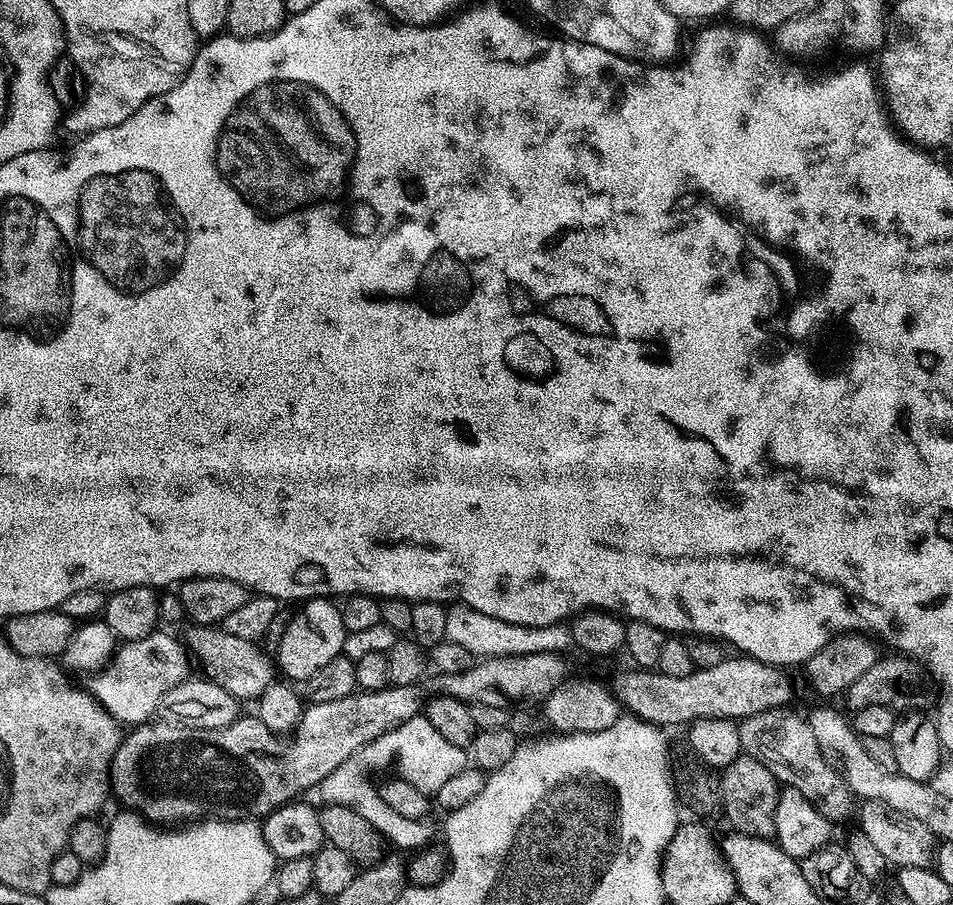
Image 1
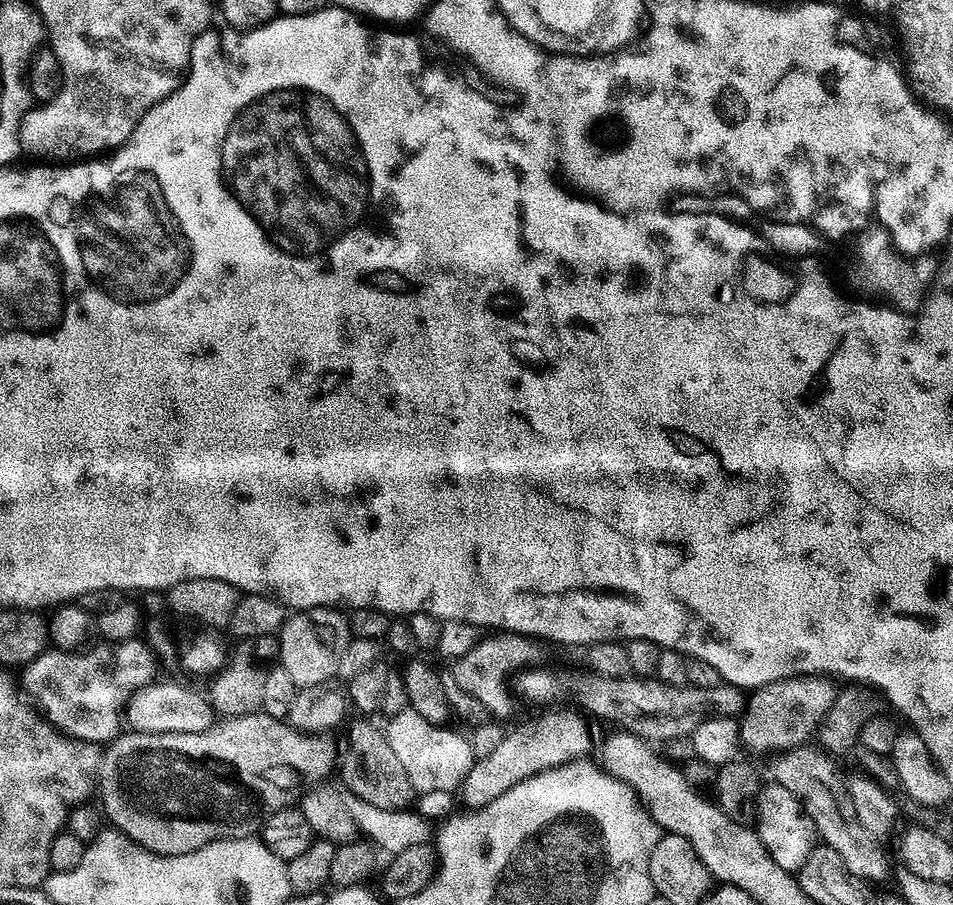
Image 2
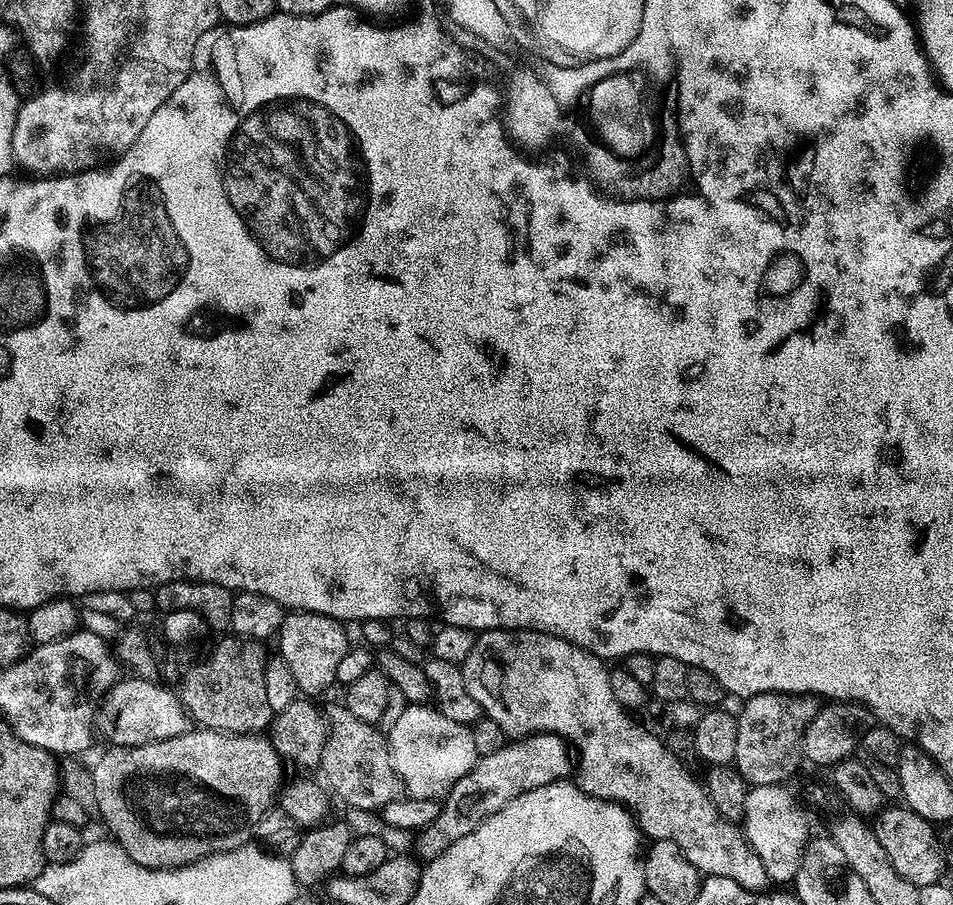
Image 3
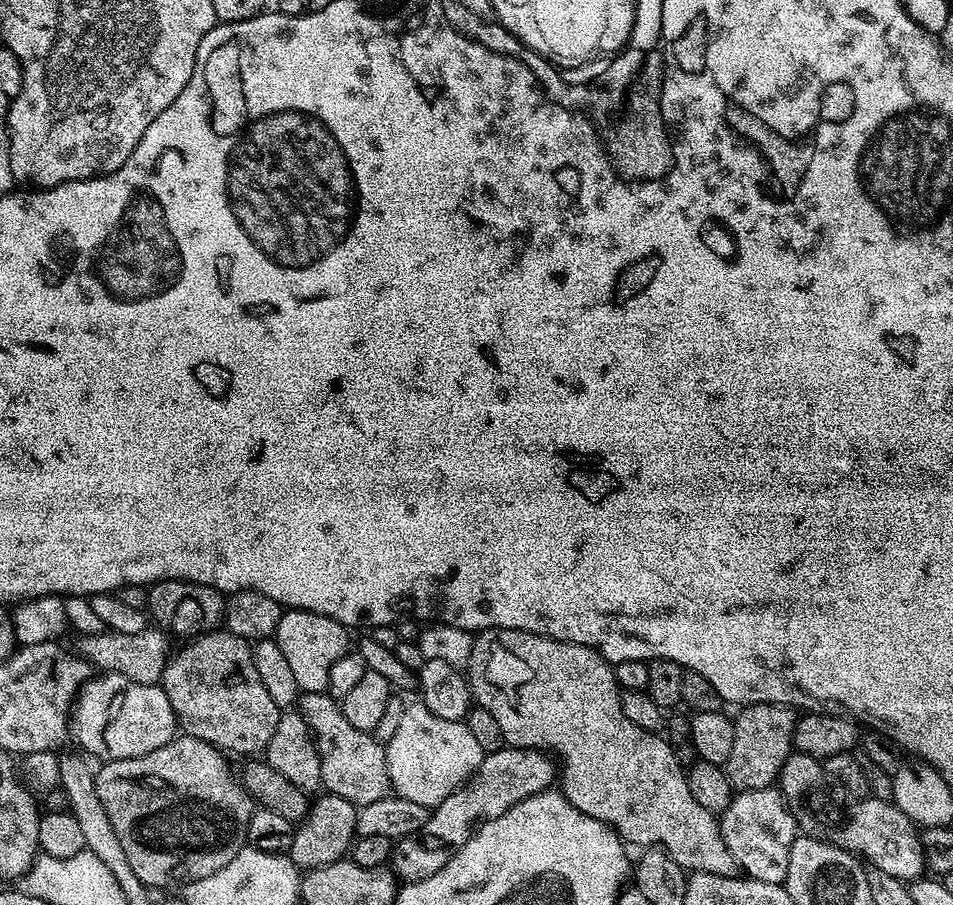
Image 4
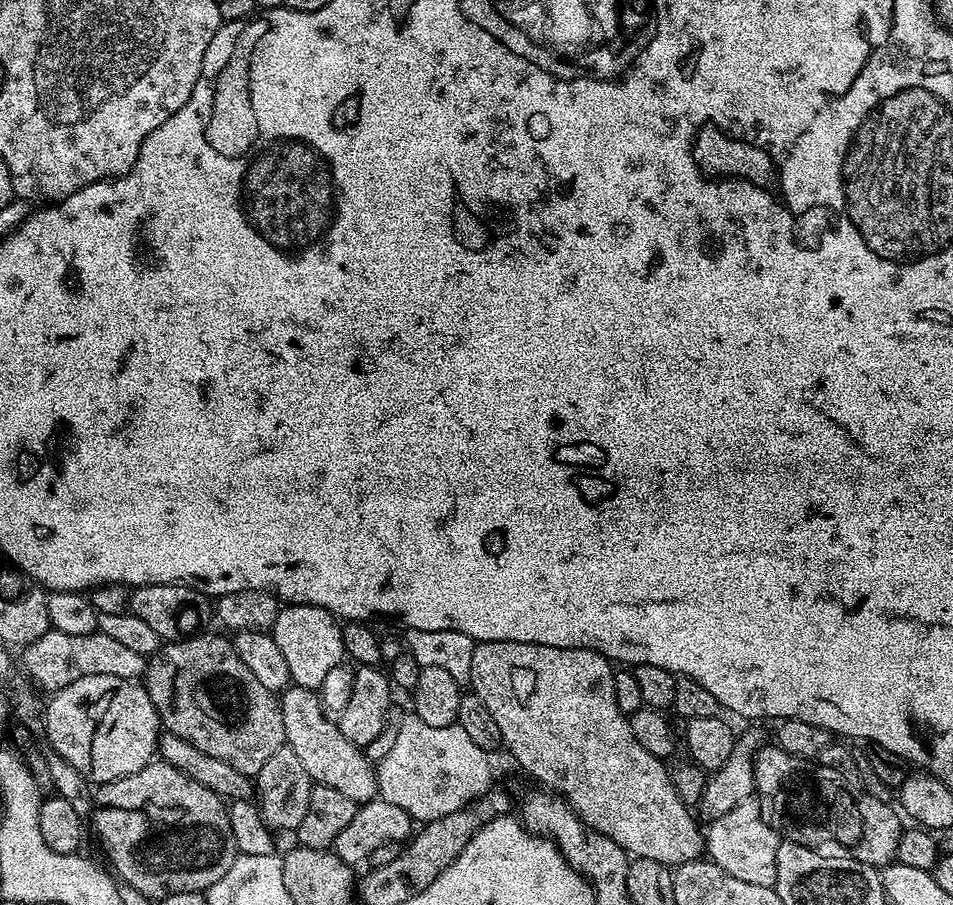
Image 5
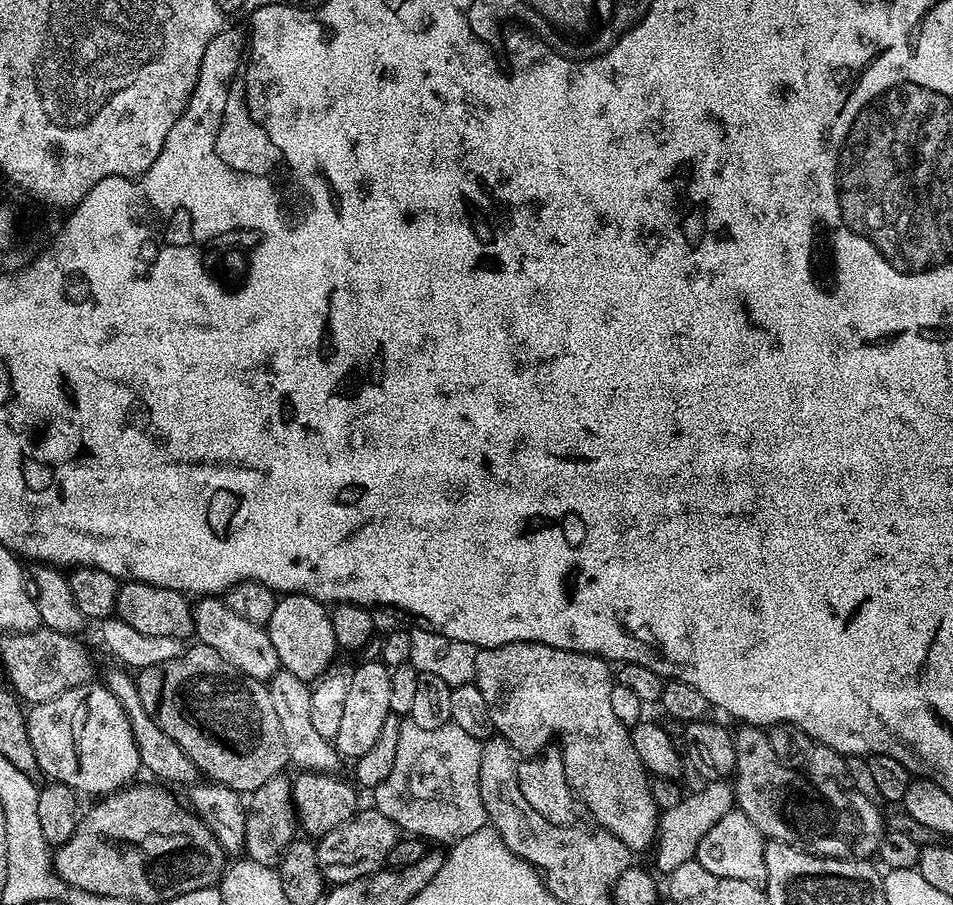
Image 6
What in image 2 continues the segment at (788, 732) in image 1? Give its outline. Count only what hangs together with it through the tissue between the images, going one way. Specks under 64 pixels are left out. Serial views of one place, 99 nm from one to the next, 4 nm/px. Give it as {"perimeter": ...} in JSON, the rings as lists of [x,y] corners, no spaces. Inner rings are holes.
{"perimeter":[[[801,746],[784,750],[773,760],[776,761],[772,764],[771,779],[775,783],[786,786],[786,790],[790,790],[790,794],[794,794],[800,799],[805,814],[814,822],[817,837],[823,841],[827,848],[835,850],[838,858],[842,858],[842,862],[846,862],[846,870],[850,870],[850,874],[861,882],[884,880],[887,876],[889,879],[888,856],[880,849],[881,841],[877,837],[870,835],[862,827],[862,822],[858,822],[858,814],[854,814],[854,802],[850,802],[845,773],[840,773],[839,766],[832,761],[835,759],[819,746]]]}

